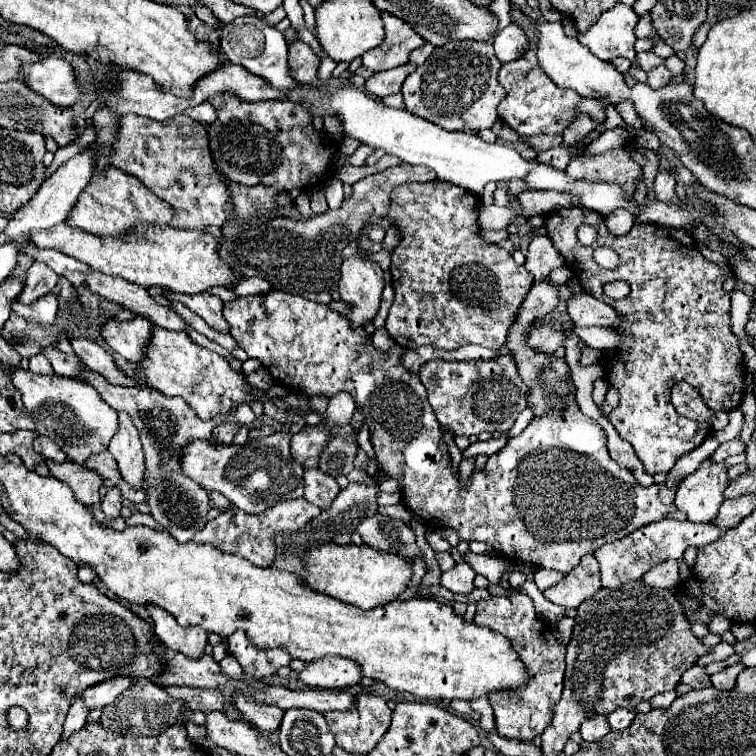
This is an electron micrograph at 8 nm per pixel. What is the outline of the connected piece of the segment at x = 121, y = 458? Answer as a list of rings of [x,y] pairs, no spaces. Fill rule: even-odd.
[[[118,412],[118,432],[110,440],[108,452],[116,458],[120,476],[138,490],[144,478],[144,450],[138,438],[138,430],[126,412]]]

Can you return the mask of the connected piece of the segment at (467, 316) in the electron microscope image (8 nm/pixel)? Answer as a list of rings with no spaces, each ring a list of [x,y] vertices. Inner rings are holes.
[[[432,180],[432,182],[422,182],[422,184],[410,182],[410,184],[404,184],[404,186],[392,190],[392,204],[390,204],[388,218],[400,230],[402,240],[400,240],[398,248],[394,248],[394,252],[392,252],[390,272],[392,272],[392,288],[394,288],[396,296],[394,296],[394,302],[390,306],[390,312],[388,312],[388,318],[386,318],[386,330],[396,340],[398,346],[402,346],[402,348],[420,348],[424,344],[430,344],[430,346],[436,346],[440,350],[458,350],[464,344],[480,344],[480,346],[488,346],[488,348],[500,350],[502,342],[506,342],[508,330],[514,324],[514,318],[518,316],[522,300],[526,298],[530,286],[534,284],[534,276],[524,266],[518,266],[508,250],[498,248],[496,244],[488,244],[488,242],[482,242],[482,240],[476,238],[476,232],[478,232],[476,218],[478,218],[478,210],[480,210],[478,206],[480,206],[480,202],[478,202],[476,194],[466,192],[464,188],[458,188],[458,186],[442,182],[442,180]]]

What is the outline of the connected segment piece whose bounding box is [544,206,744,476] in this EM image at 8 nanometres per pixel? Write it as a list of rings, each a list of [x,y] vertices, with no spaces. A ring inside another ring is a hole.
[[[574,206],[568,210],[558,210],[556,214],[546,214],[546,232],[552,244],[560,250],[560,254],[566,260],[566,266],[580,278],[586,292],[590,292],[594,298],[604,300],[610,304],[618,314],[624,316],[622,326],[618,328],[622,334],[630,334],[632,340],[626,340],[626,344],[620,348],[620,352],[614,352],[616,356],[604,364],[606,380],[620,390],[620,406],[610,414],[610,422],[618,430],[618,434],[630,442],[636,450],[636,456],[642,460],[646,470],[654,476],[658,472],[670,472],[676,460],[690,450],[698,448],[702,440],[710,434],[710,428],[700,422],[686,420],[680,416],[672,402],[670,402],[670,388],[674,382],[686,380],[688,384],[696,386],[706,400],[706,404],[712,410],[732,410],[740,404],[744,396],[744,362],[742,352],[738,348],[736,336],[730,330],[730,298],[722,290],[722,284],[726,280],[724,270],[706,260],[702,252],[696,248],[696,240],[688,230],[674,230],[664,228],[656,224],[638,224],[633,226],[629,234],[614,236],[604,224],[604,218],[598,212]],[[580,224],[590,224],[598,230],[598,240],[594,246],[607,246],[617,251],[622,264],[616,270],[604,270],[594,262],[594,246],[582,246],[576,240],[576,228]],[[614,280],[626,280],[630,282],[632,292],[624,300],[612,300],[604,294],[604,284]]]

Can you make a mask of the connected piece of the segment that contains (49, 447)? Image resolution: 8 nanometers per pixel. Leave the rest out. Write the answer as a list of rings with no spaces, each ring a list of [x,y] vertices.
[[[36,436],[34,440],[34,450],[44,456],[46,460],[52,460],[52,462],[66,462],[66,454],[62,454],[62,450],[58,450],[58,446],[54,446],[54,442],[50,442],[50,438],[44,438],[44,436]]]

